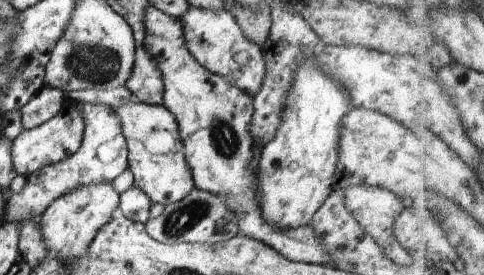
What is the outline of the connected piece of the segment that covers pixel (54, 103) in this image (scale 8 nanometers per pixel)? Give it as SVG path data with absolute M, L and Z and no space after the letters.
M51 87L38 91L20 110L24 130L31 130L51 120L61 110L64 97L62 91Z

